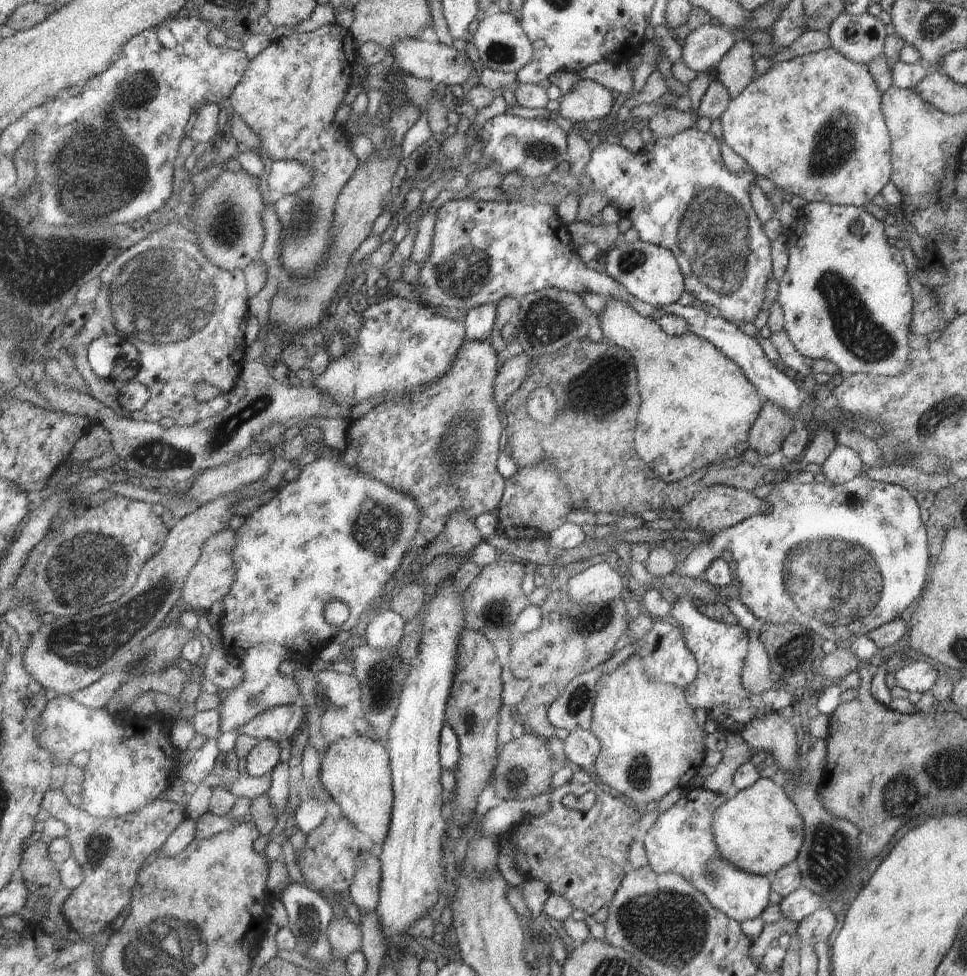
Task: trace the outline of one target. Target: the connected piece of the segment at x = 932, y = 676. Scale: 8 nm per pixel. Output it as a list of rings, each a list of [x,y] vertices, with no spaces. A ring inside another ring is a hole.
[[[913,661],[893,672],[890,676],[890,684],[900,686],[911,693],[923,695],[931,690],[943,672],[935,670],[928,662]]]

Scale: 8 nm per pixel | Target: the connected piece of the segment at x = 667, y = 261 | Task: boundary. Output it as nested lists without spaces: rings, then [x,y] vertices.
[[[641,239],[634,243],[623,241],[613,249],[607,256],[606,272],[621,282],[636,298],[656,308],[676,304],[687,291],[685,272],[674,251]]]

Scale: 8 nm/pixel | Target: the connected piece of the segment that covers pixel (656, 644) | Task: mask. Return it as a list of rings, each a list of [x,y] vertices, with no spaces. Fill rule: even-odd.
[[[657,618],[655,624],[654,630],[648,636],[644,636],[639,643],[635,643],[637,654],[646,658],[646,670],[650,672],[650,678],[658,678],[660,682],[668,682],[672,686],[680,686],[686,690],[694,684],[696,672],[698,672],[694,652],[686,642],[686,634],[682,626],[672,619]]]

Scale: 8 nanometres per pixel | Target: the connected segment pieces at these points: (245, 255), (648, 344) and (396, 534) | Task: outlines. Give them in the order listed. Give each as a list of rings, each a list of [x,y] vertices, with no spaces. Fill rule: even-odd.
[[[244,169],[240,172],[224,171],[216,184],[196,198],[194,232],[200,238],[202,252],[212,262],[228,270],[244,270],[261,259],[266,244],[264,212],[268,208],[266,199],[269,195],[265,177],[257,178]]]
[[[610,298],[599,315],[602,321],[600,334],[605,336],[606,341],[630,350],[638,364],[644,398],[644,406],[640,410],[640,424],[636,430],[641,457],[669,483],[688,478],[695,470],[708,465],[722,465],[732,458],[741,458],[749,448],[748,433],[756,424],[764,401],[741,367],[701,335],[693,332],[684,336],[668,334],[659,318],[642,314],[630,302]]]
[[[342,453],[338,457],[326,456],[322,460],[316,460],[303,468],[301,474],[295,482],[288,483],[285,488],[279,491],[278,495],[274,497],[269,503],[258,507],[246,520],[246,526],[240,530],[238,536],[238,548],[234,550],[234,558],[238,562],[238,582],[234,584],[232,592],[225,598],[224,605],[225,611],[221,618],[221,623],[224,624],[221,628],[224,642],[224,646],[230,651],[230,653],[238,656],[241,660],[240,665],[244,666],[246,672],[246,680],[240,688],[231,690],[225,693],[224,706],[221,708],[222,714],[222,730],[224,733],[232,730],[238,730],[245,724],[248,724],[250,720],[254,720],[258,714],[266,712],[276,708],[278,706],[296,705],[302,703],[303,698],[302,690],[299,689],[301,685],[301,677],[297,674],[286,676],[282,674],[280,666],[286,662],[296,662],[300,664],[302,668],[310,667],[314,664],[322,650],[332,641],[334,636],[338,636],[340,632],[344,630],[354,632],[356,626],[360,624],[362,617],[366,615],[366,612],[370,612],[370,608],[374,606],[372,602],[376,602],[382,594],[387,593],[390,585],[390,580],[394,578],[394,574],[398,573],[406,554],[410,552],[413,545],[417,543],[418,532],[421,529],[422,522],[422,509],[418,504],[417,498],[412,498],[409,494],[404,494],[402,490],[396,490],[396,488],[388,486],[386,482],[372,478],[369,474],[364,474],[360,469],[356,470],[358,466],[352,468],[350,464],[346,464],[342,457]],[[336,600],[344,600],[352,611],[350,620],[342,626],[336,626],[336,624],[330,624],[328,618],[326,618],[326,606],[336,602]]]

